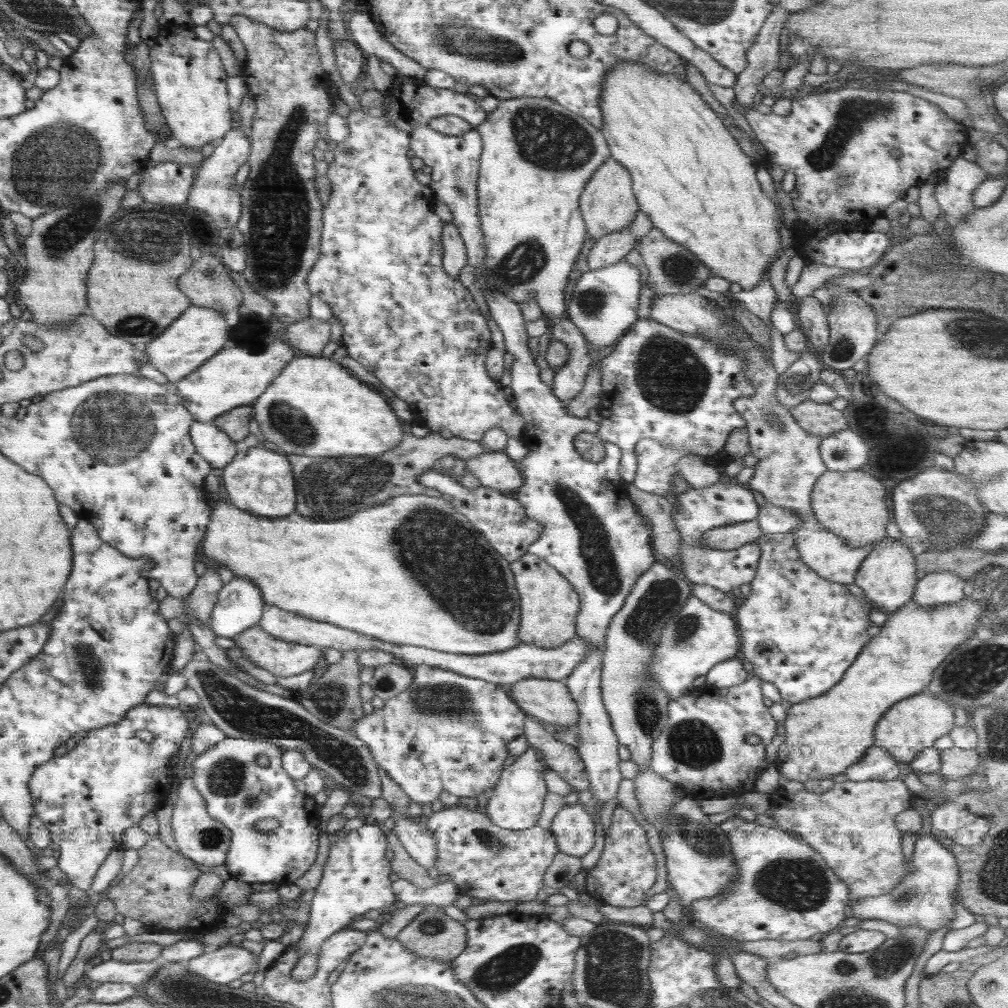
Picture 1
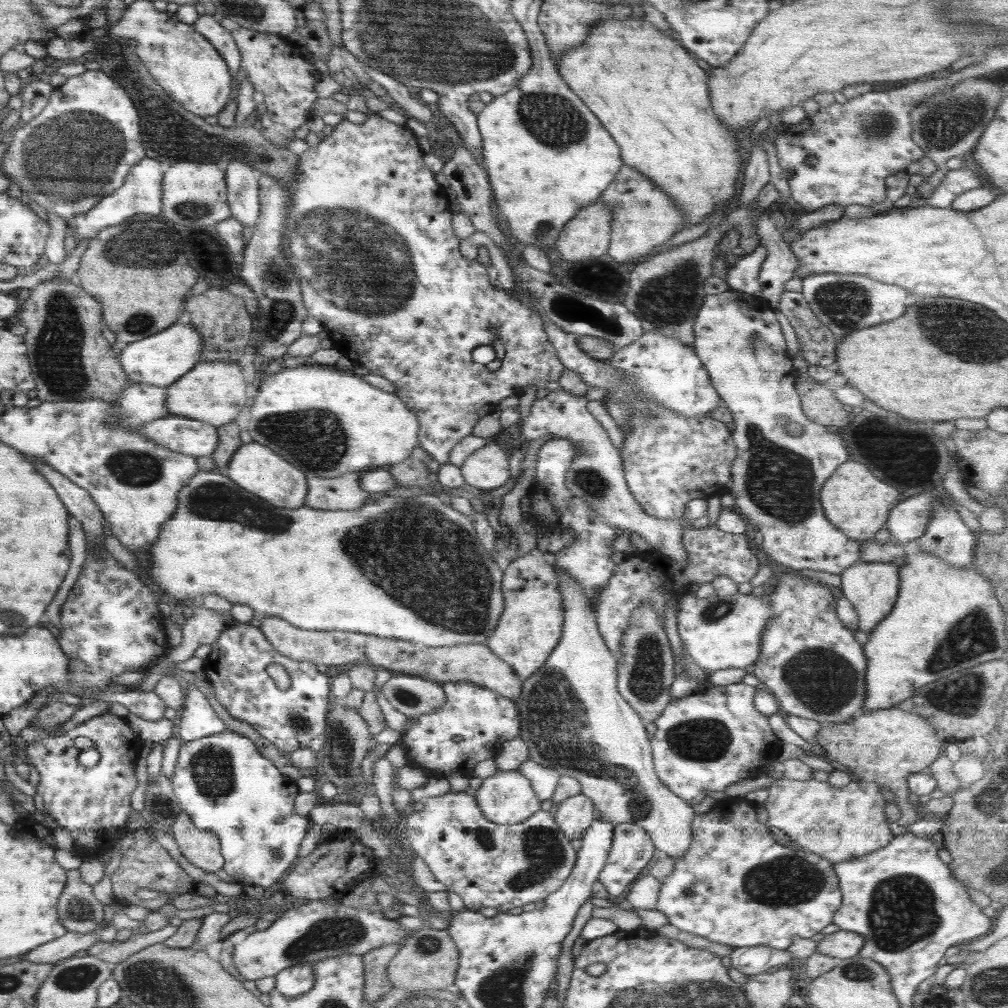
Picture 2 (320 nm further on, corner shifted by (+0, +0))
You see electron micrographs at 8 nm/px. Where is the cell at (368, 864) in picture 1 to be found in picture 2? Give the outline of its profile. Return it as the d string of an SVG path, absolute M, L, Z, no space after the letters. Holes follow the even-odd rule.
M294 965L275 976L275 989L285 998L296 998L314 986L314 965Z

